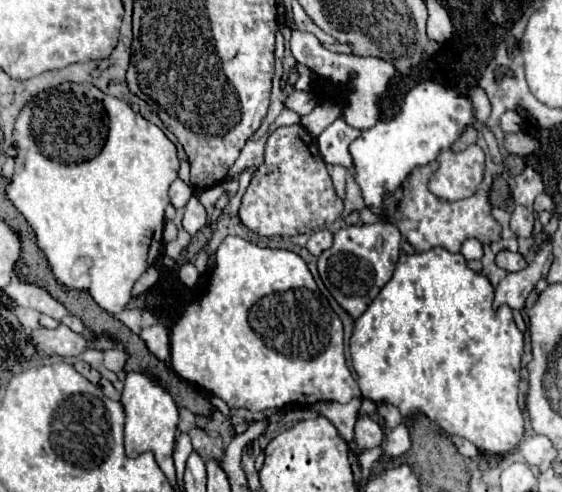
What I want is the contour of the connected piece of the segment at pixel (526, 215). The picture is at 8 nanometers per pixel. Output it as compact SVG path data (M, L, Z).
M514 206L510 228L516 232L516 236L528 238L534 230L534 214L528 212L524 206Z

